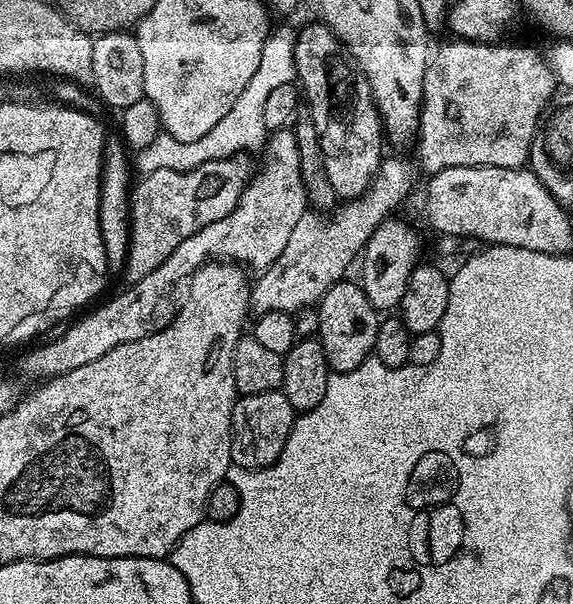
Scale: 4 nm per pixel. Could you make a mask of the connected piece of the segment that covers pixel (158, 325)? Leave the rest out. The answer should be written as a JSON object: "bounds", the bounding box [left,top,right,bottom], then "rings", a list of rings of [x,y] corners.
{"bounds":[22,130,308,378],"rings":[[[283,130],[269,133],[264,145],[265,152],[266,157],[262,160],[262,172],[255,171],[251,175],[250,183],[240,194],[240,202],[236,202],[232,214],[220,218],[220,222],[212,222],[208,226],[204,226],[204,230],[196,230],[196,234],[192,234],[192,238],[184,238],[184,242],[180,242],[180,246],[176,246],[176,250],[172,250],[172,254],[168,254],[165,262],[156,266],[156,270],[152,270],[152,274],[148,274],[148,278],[133,281],[129,286],[126,286],[130,288],[124,289],[119,296],[112,297],[107,304],[99,303],[97,305],[99,308],[95,312],[87,311],[82,314],[87,314],[87,316],[79,315],[73,321],[75,324],[71,328],[63,330],[62,336],[48,341],[47,344],[40,345],[39,348],[32,349],[22,360],[23,370],[30,376],[42,376],[38,378],[68,374],[80,366],[88,366],[88,362],[96,362],[96,358],[104,358],[104,354],[108,354],[108,350],[112,350],[124,342],[136,342],[136,338],[144,338],[148,334],[159,332],[174,319],[176,304],[170,301],[174,287],[181,280],[182,283],[189,281],[195,270],[207,262],[233,262],[239,266],[245,266],[255,273],[265,272],[268,266],[272,266],[272,262],[276,262],[276,258],[280,258],[293,228],[296,227],[296,222],[300,222],[302,215],[308,211],[308,205],[304,182],[300,174],[300,154],[293,131]]]}

